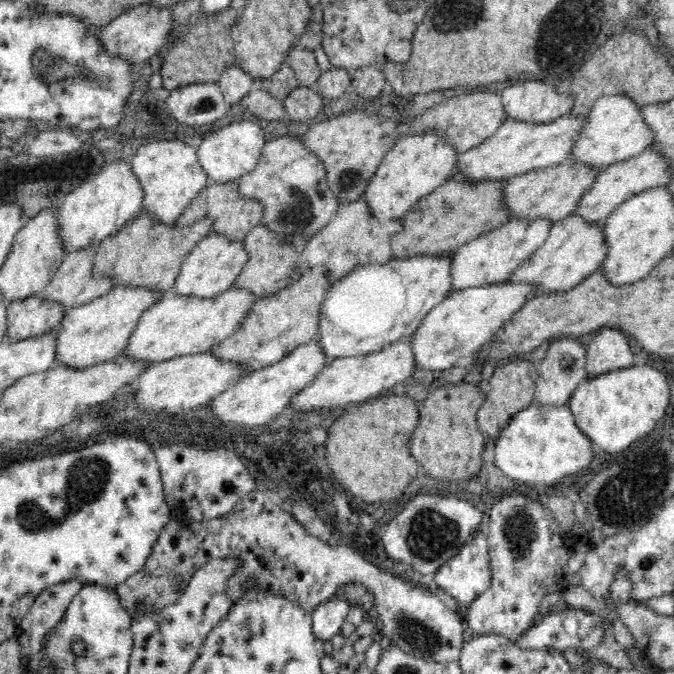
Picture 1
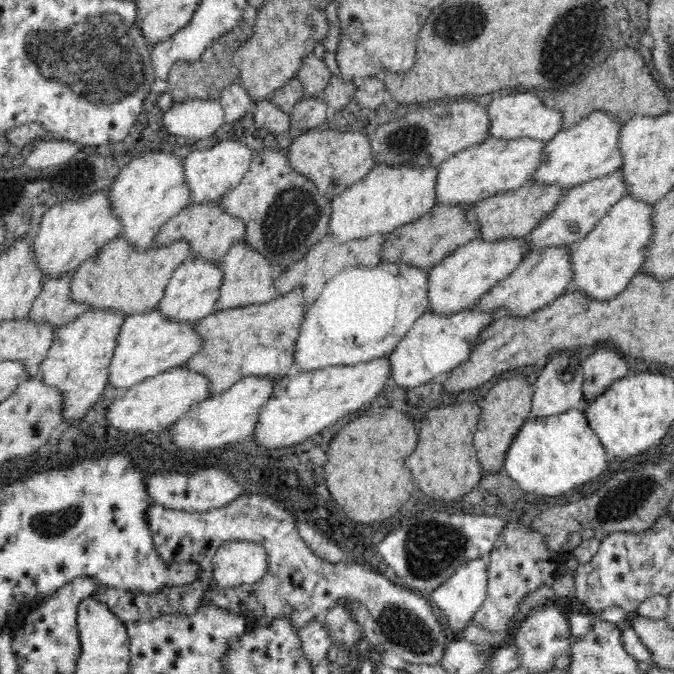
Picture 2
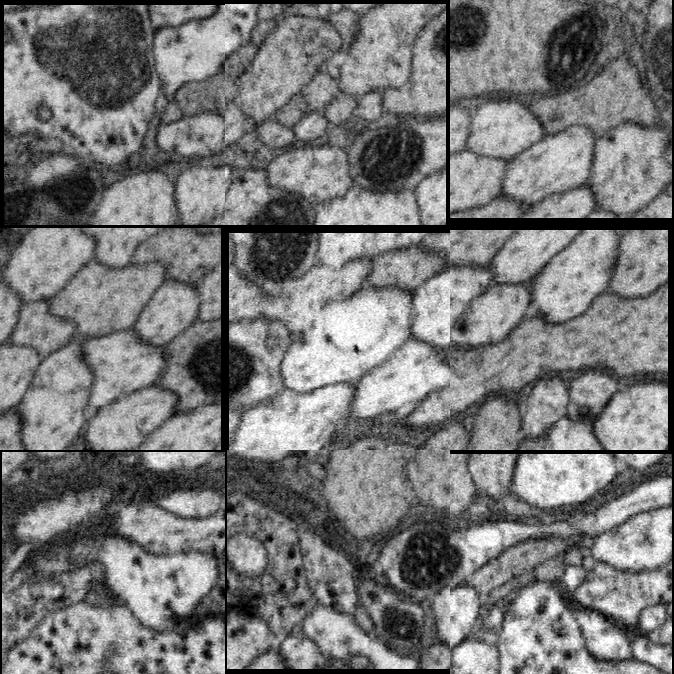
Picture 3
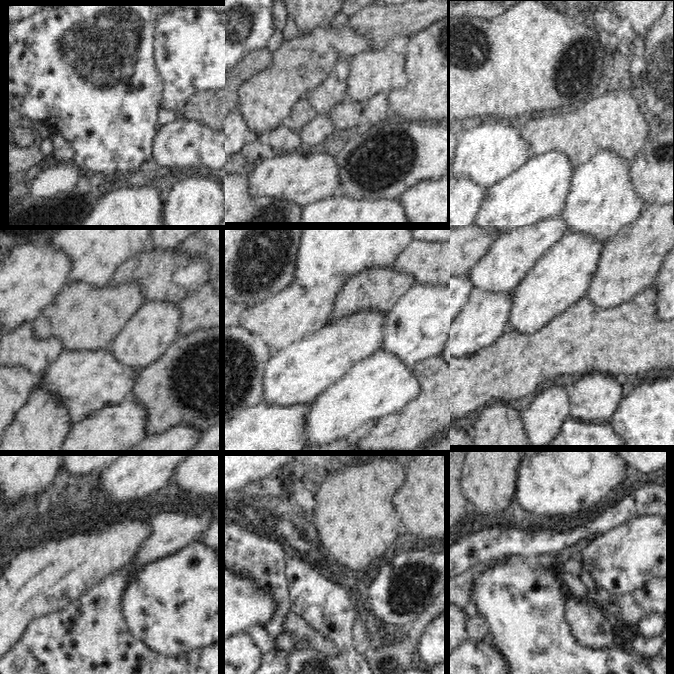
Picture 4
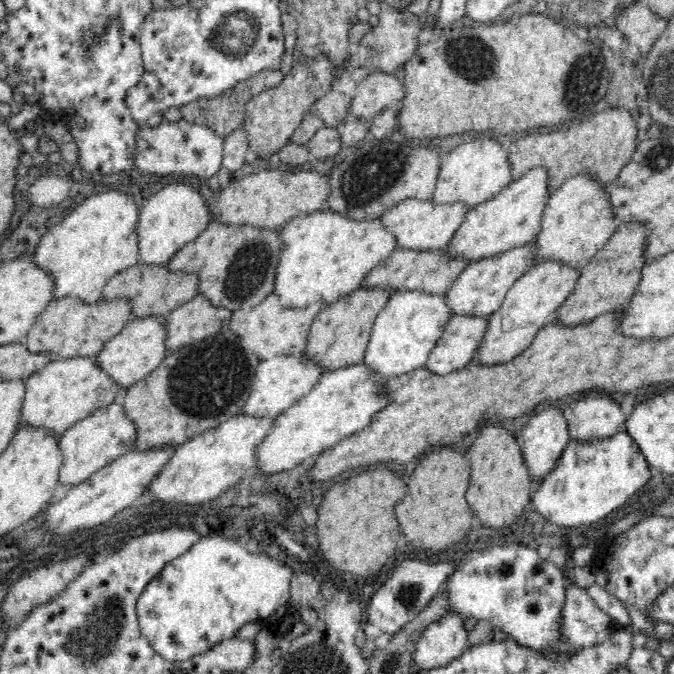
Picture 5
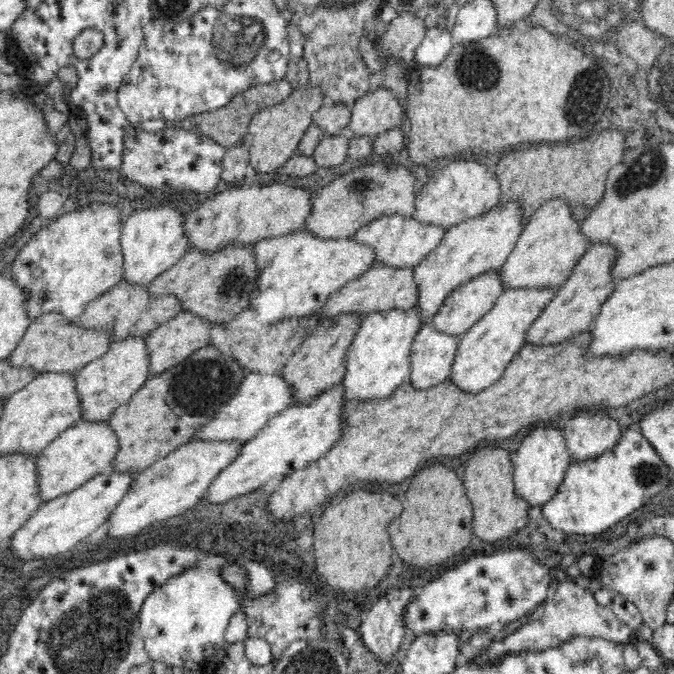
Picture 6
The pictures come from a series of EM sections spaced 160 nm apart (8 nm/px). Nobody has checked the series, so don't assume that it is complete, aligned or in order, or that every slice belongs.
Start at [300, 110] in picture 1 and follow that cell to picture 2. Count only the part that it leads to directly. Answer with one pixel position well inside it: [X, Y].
[307, 114]

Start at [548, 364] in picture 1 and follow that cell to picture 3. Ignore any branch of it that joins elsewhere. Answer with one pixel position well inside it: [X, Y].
[549, 400]

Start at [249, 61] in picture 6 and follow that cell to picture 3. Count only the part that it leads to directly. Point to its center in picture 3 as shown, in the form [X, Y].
[194, 52]

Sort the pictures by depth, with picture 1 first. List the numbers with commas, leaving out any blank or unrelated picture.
1, 2, 3, 4, 5, 6

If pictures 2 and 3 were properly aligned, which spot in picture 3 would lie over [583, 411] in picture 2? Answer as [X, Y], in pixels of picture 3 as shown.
[576, 415]

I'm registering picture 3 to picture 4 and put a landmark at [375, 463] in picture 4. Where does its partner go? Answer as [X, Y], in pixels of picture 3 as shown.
[383, 451]

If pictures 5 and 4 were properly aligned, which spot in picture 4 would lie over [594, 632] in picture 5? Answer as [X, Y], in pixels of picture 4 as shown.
[586, 634]

